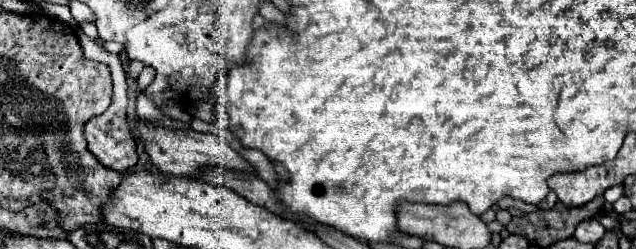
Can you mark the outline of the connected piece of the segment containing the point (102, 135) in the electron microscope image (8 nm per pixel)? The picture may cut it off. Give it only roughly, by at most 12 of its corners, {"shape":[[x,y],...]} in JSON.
{"shape":[[76,31],[86,59],[112,71],[112,105],[84,125],[88,151],[108,169],[136,165],[126,125],[128,83],[116,53]]}

